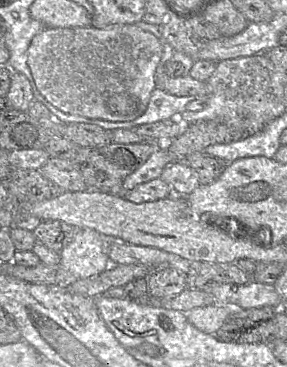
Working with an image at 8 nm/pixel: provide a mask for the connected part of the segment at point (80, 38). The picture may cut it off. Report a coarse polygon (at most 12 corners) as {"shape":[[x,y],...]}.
{"shape":[[136,24],[46,28],[27,64],[67,114],[133,121],[159,40]]}

